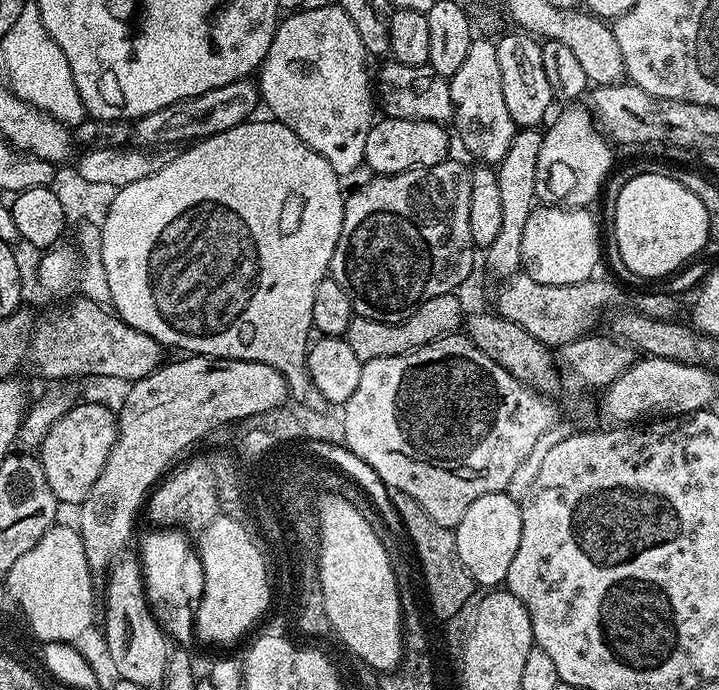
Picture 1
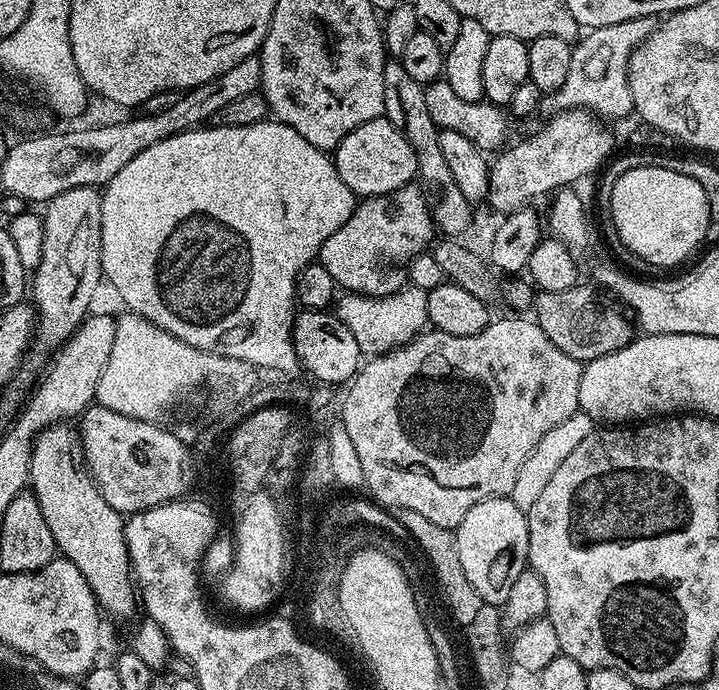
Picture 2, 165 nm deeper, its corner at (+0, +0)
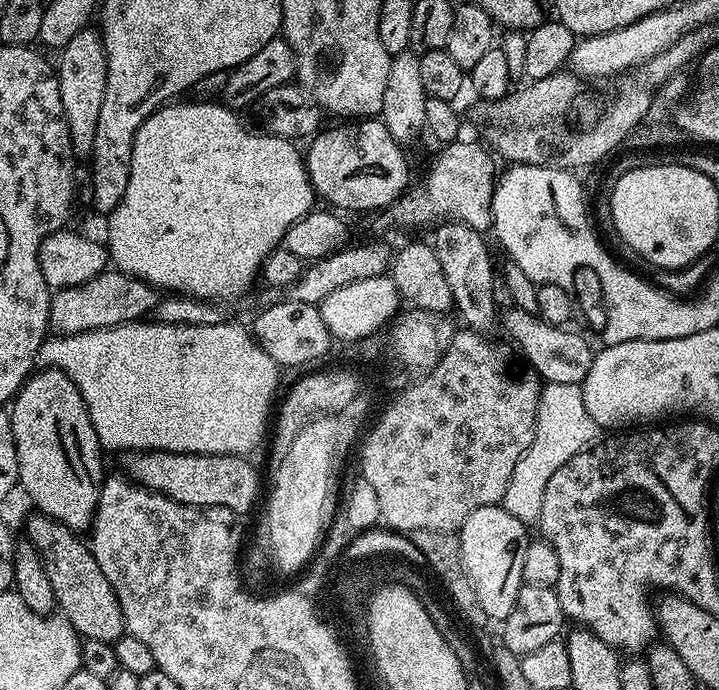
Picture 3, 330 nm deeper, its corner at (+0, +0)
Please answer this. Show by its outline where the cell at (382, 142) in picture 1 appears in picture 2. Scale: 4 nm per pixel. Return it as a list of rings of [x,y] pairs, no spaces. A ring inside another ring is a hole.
[[[383,116],[350,130],[334,150],[334,163],[349,193],[357,198],[390,194],[413,183],[418,176],[414,146]]]

